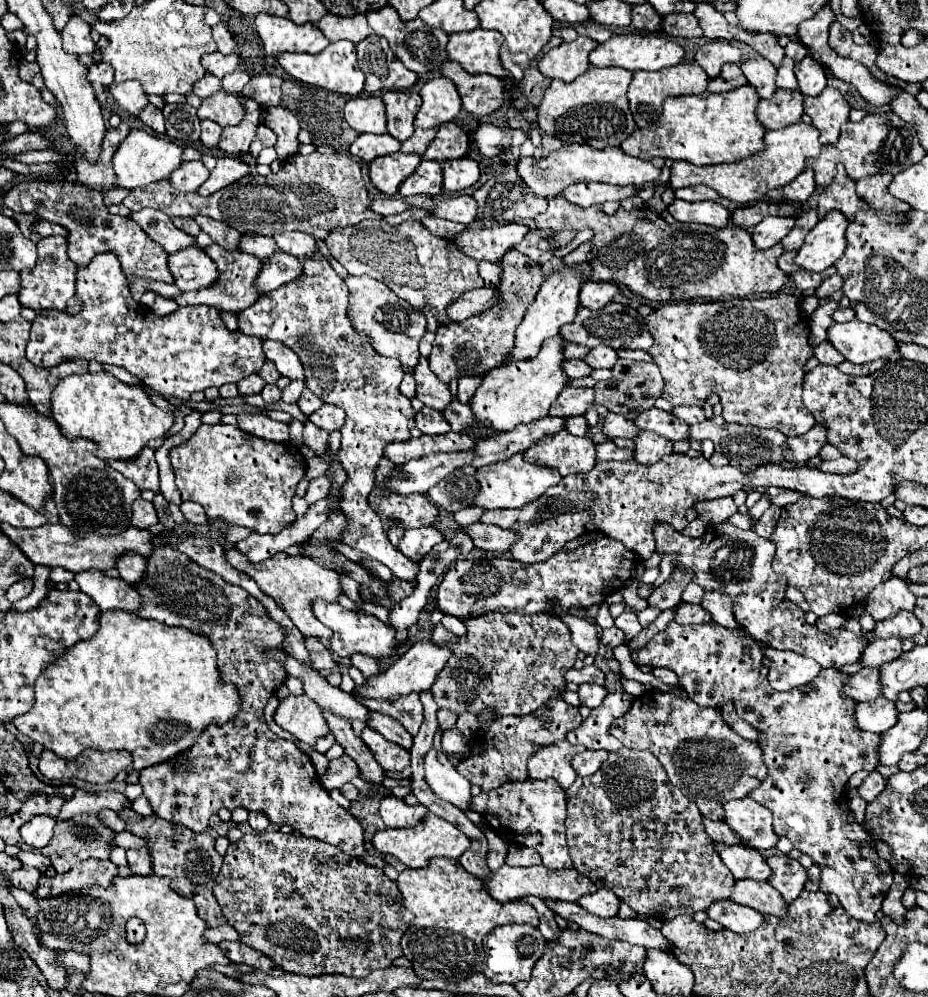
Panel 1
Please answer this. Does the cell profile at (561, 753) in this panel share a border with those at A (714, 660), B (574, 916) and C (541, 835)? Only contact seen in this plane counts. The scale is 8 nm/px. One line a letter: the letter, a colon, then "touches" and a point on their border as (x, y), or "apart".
A: apart
B: apart
C: touches (548, 779)

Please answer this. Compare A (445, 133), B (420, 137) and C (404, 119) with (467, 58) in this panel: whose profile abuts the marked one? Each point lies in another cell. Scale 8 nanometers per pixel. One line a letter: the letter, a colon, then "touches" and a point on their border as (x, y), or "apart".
A: apart
B: apart
C: apart

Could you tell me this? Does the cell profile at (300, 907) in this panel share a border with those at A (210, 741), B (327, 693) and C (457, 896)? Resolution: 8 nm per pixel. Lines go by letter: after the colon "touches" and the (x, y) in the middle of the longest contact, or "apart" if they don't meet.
A: touches (340, 850)
B: apart
C: touches (409, 911)

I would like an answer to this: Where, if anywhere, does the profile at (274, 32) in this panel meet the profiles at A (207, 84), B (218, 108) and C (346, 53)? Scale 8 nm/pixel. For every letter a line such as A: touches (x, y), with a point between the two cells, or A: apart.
A: apart
B: apart
C: touches (303, 52)

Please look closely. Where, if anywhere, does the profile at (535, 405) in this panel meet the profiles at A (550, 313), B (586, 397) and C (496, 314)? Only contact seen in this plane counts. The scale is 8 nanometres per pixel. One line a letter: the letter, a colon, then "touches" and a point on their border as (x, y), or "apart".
A: touches (535, 356)
B: touches (555, 400)
C: touches (493, 368)

